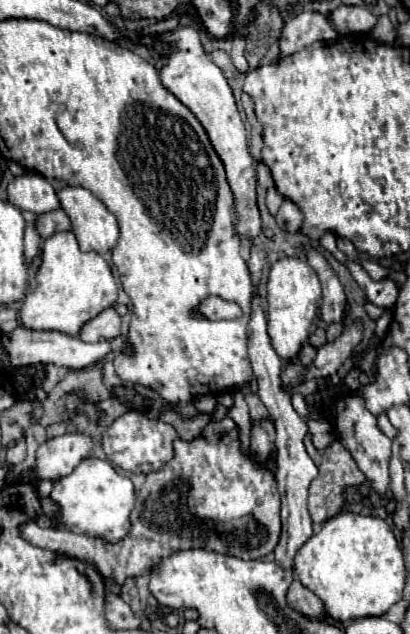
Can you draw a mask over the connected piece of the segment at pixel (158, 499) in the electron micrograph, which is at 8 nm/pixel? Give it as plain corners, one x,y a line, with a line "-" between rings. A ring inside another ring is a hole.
233,428
231,432
221,434
219,442
209,442
203,434
199,434
191,442
177,440
173,460
169,464
165,464
163,470
147,474
147,480
141,486
135,508
131,512
131,524
133,524
131,532
117,544
105,544
103,540
65,532
61,528
43,530
33,520
25,522
19,528
19,532
21,532
21,538
25,542
29,542
31,546
37,546
43,550
53,550
59,554
65,552
71,558
91,562
101,572
103,578
111,578
115,584
121,586
125,582
125,578
141,576
145,572
149,572
153,566
157,566
161,558
165,558
177,550
185,550
185,548
207,548
207,550
215,550
221,554
225,552
225,554
231,554
231,556
237,556
243,560
249,560
249,558
257,560
261,556
267,556
275,550
277,540
281,536
279,510
281,510
281,496
277,490
277,478
265,464
255,462
253,456
249,456
241,450
239,428
-
175,518
191,522
193,526
175,530

